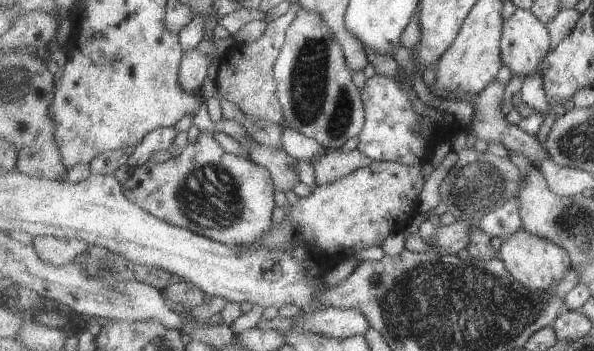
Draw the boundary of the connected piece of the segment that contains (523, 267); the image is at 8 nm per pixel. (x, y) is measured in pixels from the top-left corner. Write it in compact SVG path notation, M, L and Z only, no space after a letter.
M524 228L507 237L499 250L499 258L503 259L507 270L519 282L534 291L547 291L549 287L563 280L566 270L573 266L570 252L566 248Z

